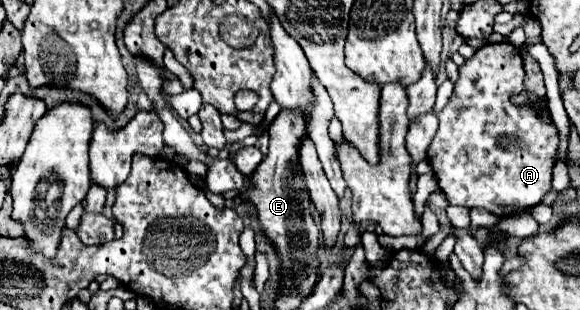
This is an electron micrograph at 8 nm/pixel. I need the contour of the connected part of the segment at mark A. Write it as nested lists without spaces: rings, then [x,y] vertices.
[[[502,41],[480,47],[458,69],[460,77],[454,83],[454,93],[448,105],[440,111],[440,127],[426,151],[428,161],[438,177],[438,185],[448,197],[450,205],[460,205],[466,209],[486,209],[504,219],[516,211],[538,205],[542,197],[552,189],[550,181],[558,149],[558,131],[552,123],[546,125],[538,121],[536,113],[530,107],[518,107],[510,99],[512,95],[524,91],[523,67],[520,51],[512,43]]]

